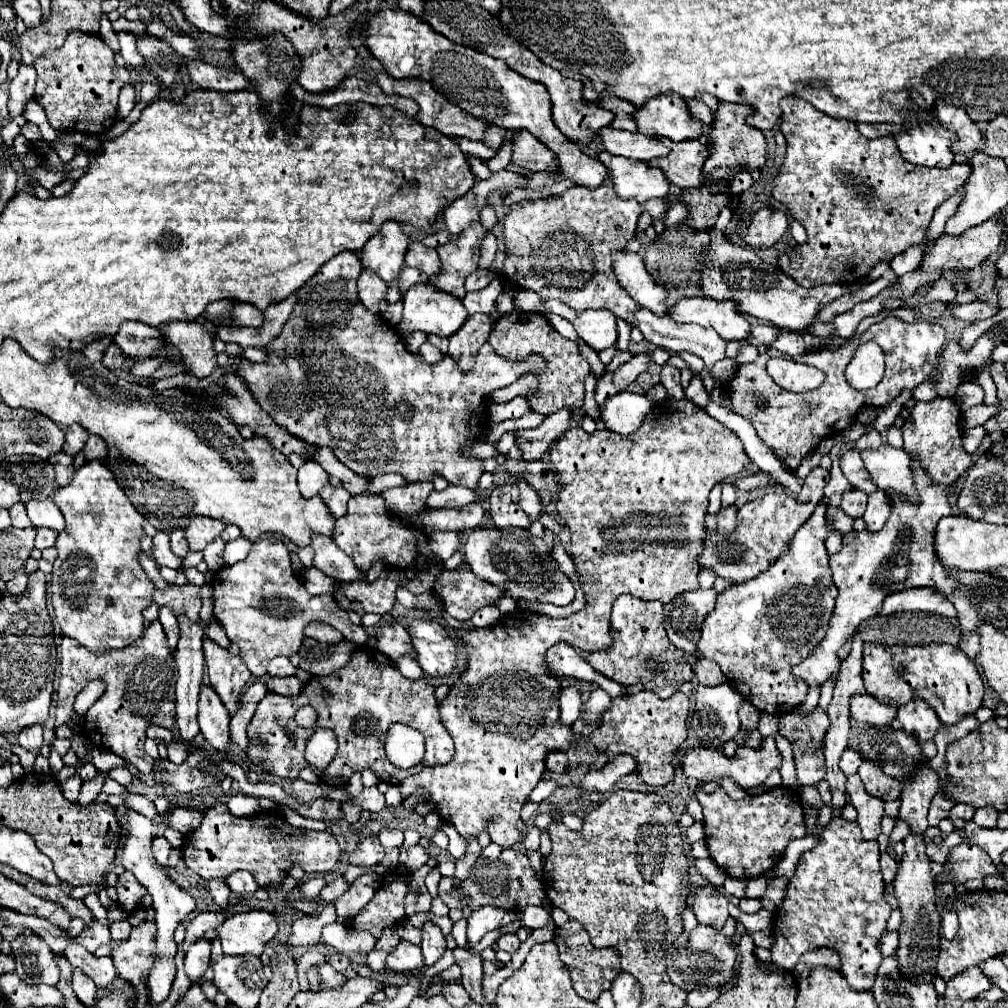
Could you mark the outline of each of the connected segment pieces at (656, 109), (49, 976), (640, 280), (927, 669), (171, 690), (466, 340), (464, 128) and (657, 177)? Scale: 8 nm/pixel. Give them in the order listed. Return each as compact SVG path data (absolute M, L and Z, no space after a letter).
M663 93L649 99L635 113L637 131L645 135L669 137L671 141L699 139L701 119L695 117L685 99L677 93Z
M19 935L11 943L11 949L17 961L17 975L27 985L59 981L59 969L53 961L53 953L39 935Z
M619 251L615 255L615 275L617 281L623 285L623 289L645 309L659 317L667 317L669 309L665 305L667 301L667 289L665 285L657 283L653 275L645 269L641 257L637 253Z
M865 643L863 649L863 681L869 695L879 699L881 703L895 703L897 707L921 699L935 709L943 725L955 725L963 715L977 711L983 705L983 681L977 667L963 655L963 651L955 645L947 643L931 643L931 645L891 645L883 647L877 643Z
M159 621L149 623L145 633L127 649L109 651L107 655L89 655L71 637L61 637L61 675L57 687L55 727L67 723L75 713L75 697L89 681L101 679L105 693L81 717L81 735L95 747L105 747L125 761L133 763L139 773L153 771L153 759L145 753L143 743L149 725L171 727L175 719L175 659L167 649L165 631Z
M475 313L455 335L449 337L449 355L459 363L459 367L463 367L463 371L473 367L481 345L489 339L493 323L487 314Z
M379 73L375 77L375 81L379 81L379 87L383 87L385 93L393 93L395 91L395 93L399 93L403 97L415 99L419 103L419 107L421 107L421 111L417 115L417 121L423 123L425 127L435 127L439 133L443 133L447 137L467 137L467 139L483 141L483 143L487 143L493 149L501 147L503 137L505 137L505 129L495 127L495 125L487 125L485 121L475 119L475 117L471 117L467 113L459 113L459 109L453 103L447 103L447 99L443 99L437 91L433 91L433 87L429 83L423 83L419 79L393 79L387 73Z
M607 151L599 153L599 159L607 167L611 183L623 199L635 199L643 205L649 199L667 199L671 195L671 181L659 167L649 167L643 161L617 157Z

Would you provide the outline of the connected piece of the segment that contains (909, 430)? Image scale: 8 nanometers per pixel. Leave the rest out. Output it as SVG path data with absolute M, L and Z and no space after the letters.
M935 397L933 401L917 401L911 419L903 425L903 449L923 467L923 471L929 475L931 483L935 485L951 485L959 477L967 475L973 455L969 455L963 449L961 437L963 437L963 427L961 427L961 409L953 399L947 397Z

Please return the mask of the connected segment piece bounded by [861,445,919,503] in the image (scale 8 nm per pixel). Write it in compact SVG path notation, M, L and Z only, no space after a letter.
M883 445L879 451L861 451L861 455L865 469L879 489L895 491L907 497L911 503L919 501L919 491L913 481L911 457L903 449Z

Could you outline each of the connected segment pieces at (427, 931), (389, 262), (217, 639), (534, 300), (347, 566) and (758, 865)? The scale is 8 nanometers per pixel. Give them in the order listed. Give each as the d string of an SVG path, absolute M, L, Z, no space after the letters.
M427 919L421 927L421 935L423 935L423 941L421 941L421 949L423 949L423 957L425 957L425 965L433 965L445 951L447 943L445 943L445 935L443 931L431 921Z
M387 221L381 225L379 233L367 241L367 247L363 247L361 261L383 281L391 283L399 277L407 247L411 243L413 239L403 231L399 221Z
M211 621L209 625L207 625L207 637L213 641L213 643L217 643L217 645L221 645L221 647L229 647L229 639L227 639L227 635L225 635L225 629L217 623L217 621Z
M519 289L519 295L514 298L517 309L521 311L536 312L538 304L542 302L542 297L531 290Z
M313 533L309 545L315 551L313 567L321 569L325 575L333 577L335 581L361 581L361 579L365 579L365 575L355 569L351 557L345 555L333 543L331 537L321 535L321 533Z
M723 787L713 793L697 791L697 801L703 807L705 841L713 861L735 879L753 879L771 871L783 857L785 847L793 839L807 835L805 813L801 797L795 789L773 787L761 795L749 795L745 799L731 799Z

